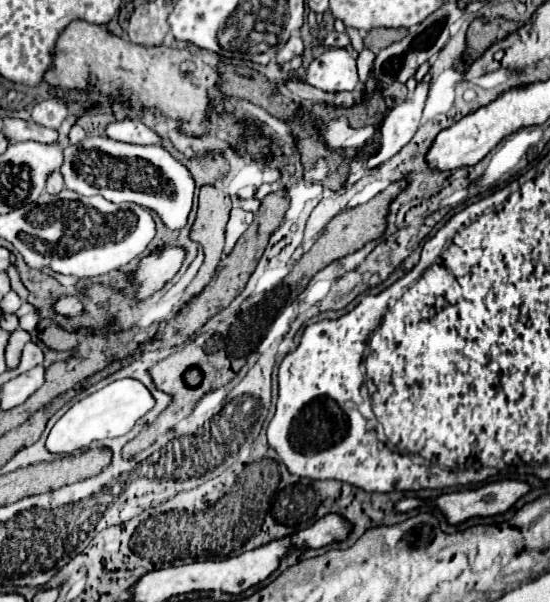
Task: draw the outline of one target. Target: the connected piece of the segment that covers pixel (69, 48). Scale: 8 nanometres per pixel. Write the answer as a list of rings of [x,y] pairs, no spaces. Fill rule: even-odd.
[[[71,21],[71,25],[63,29],[59,41],[55,41],[53,63],[43,75],[43,81],[49,85],[57,85],[63,89],[85,89],[89,83],[93,83],[95,89],[99,89],[101,93],[109,93],[113,97],[125,97],[137,107],[153,107],[171,119],[187,119],[189,123],[183,125],[183,131],[193,135],[205,133],[203,121],[205,121],[205,107],[209,103],[207,89],[215,85],[217,79],[219,75],[213,67],[209,67],[207,63],[203,63],[199,57],[191,55],[185,49],[173,49],[165,45],[155,45],[155,49],[147,49],[143,45],[131,45],[131,41],[107,31],[105,25],[87,25],[87,21]],[[133,51],[145,51],[145,53],[139,53],[133,61]]]

